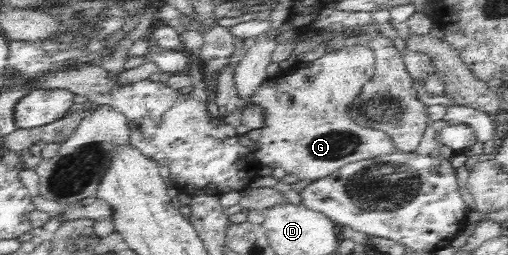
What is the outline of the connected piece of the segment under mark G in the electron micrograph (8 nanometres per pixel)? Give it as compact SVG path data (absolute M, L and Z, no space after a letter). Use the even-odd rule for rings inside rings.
M346 45L339 48L337 51L332 50L328 54L324 54L322 58L317 58L313 61L308 61L304 67L293 67L283 73L277 74L271 78L264 79L260 86L257 86L256 90L247 98L248 104L253 107L258 107L264 115L264 124L260 127L260 138L258 138L259 148L255 150L256 158L262 164L262 166L270 166L273 168L284 168L285 172L288 174L296 174L299 180L316 181L318 179L324 178L325 176L330 176L334 172L339 171L345 164L355 163L359 160L368 160L369 158L376 158L376 156L384 156L398 152L398 147L396 147L395 137L390 135L390 133L375 129L372 127L364 126L356 123L356 119L352 116L352 102L355 98L362 92L362 88L372 80L375 72L375 62L376 53L372 48L366 45Z

